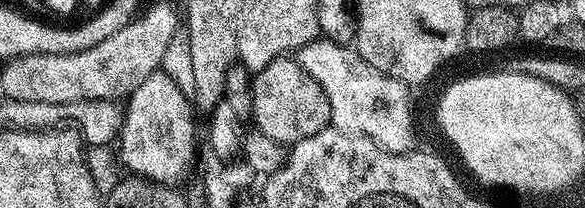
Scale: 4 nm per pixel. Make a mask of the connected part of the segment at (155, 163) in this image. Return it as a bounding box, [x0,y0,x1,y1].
[119,71,199,182]

